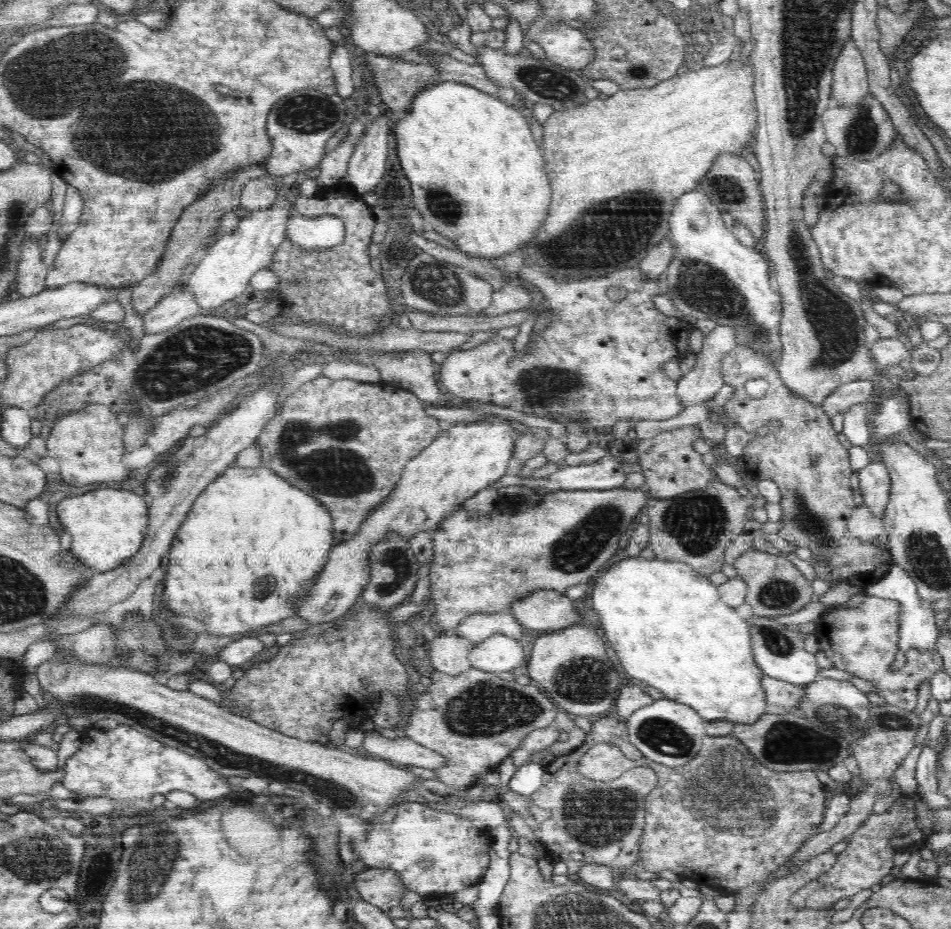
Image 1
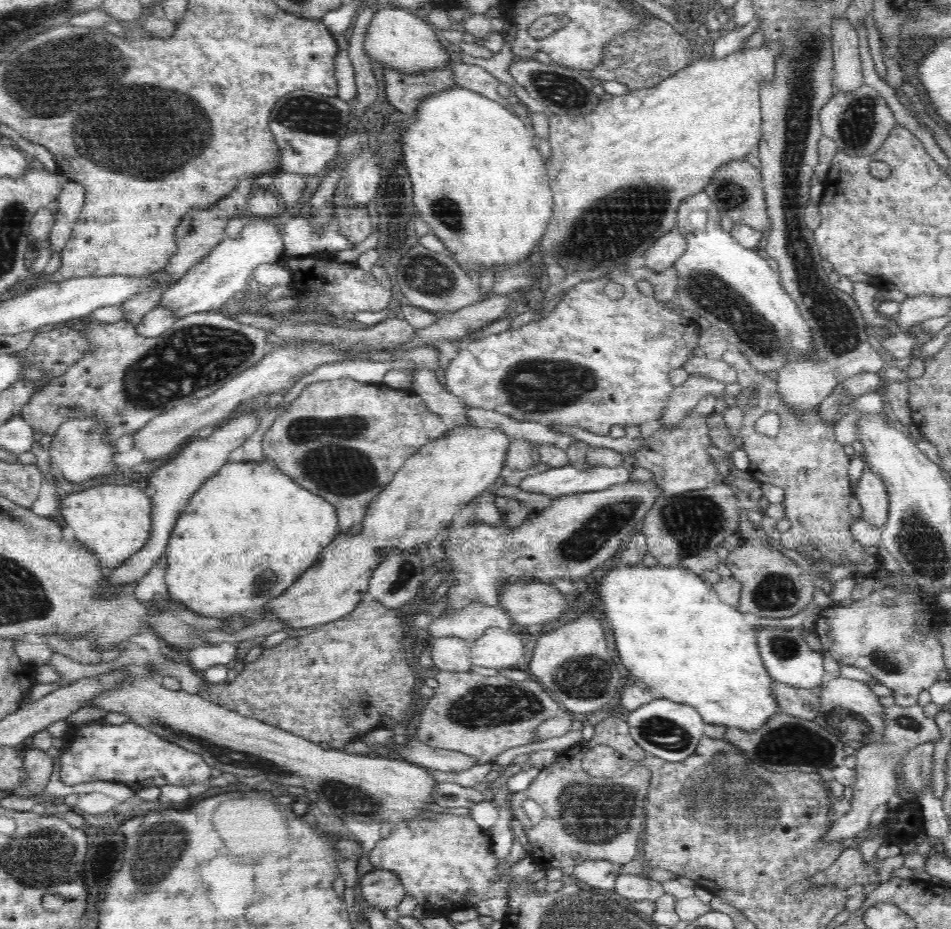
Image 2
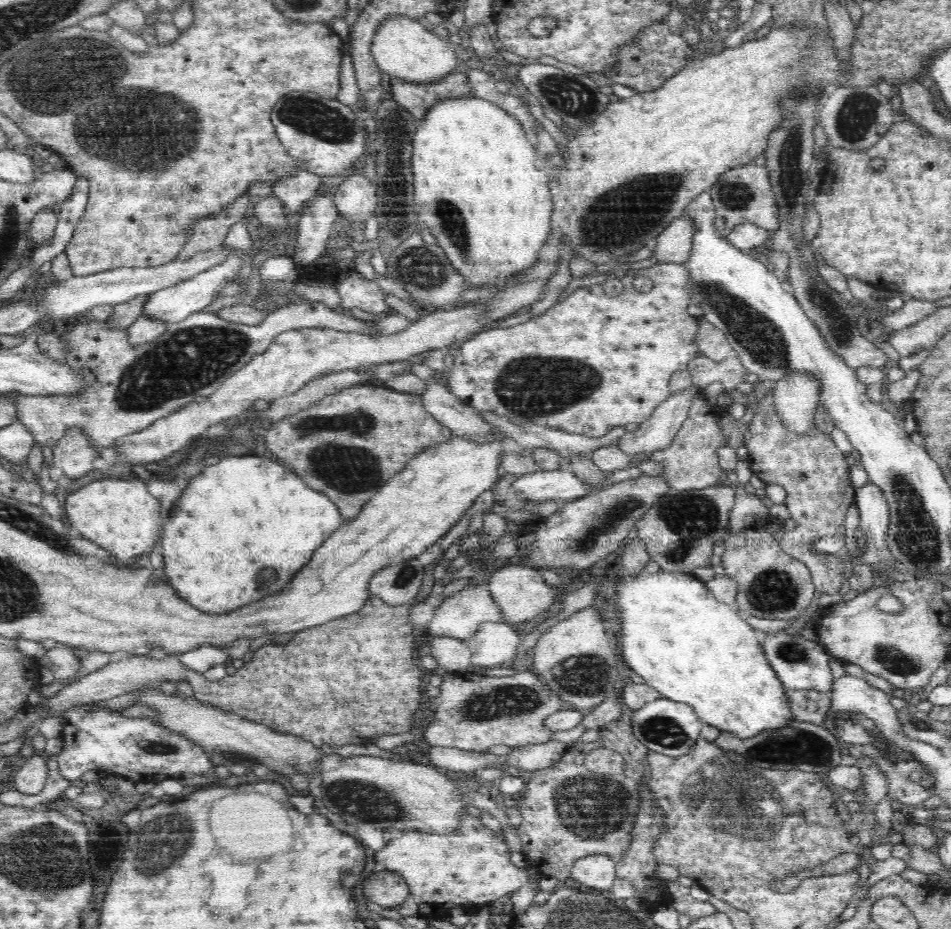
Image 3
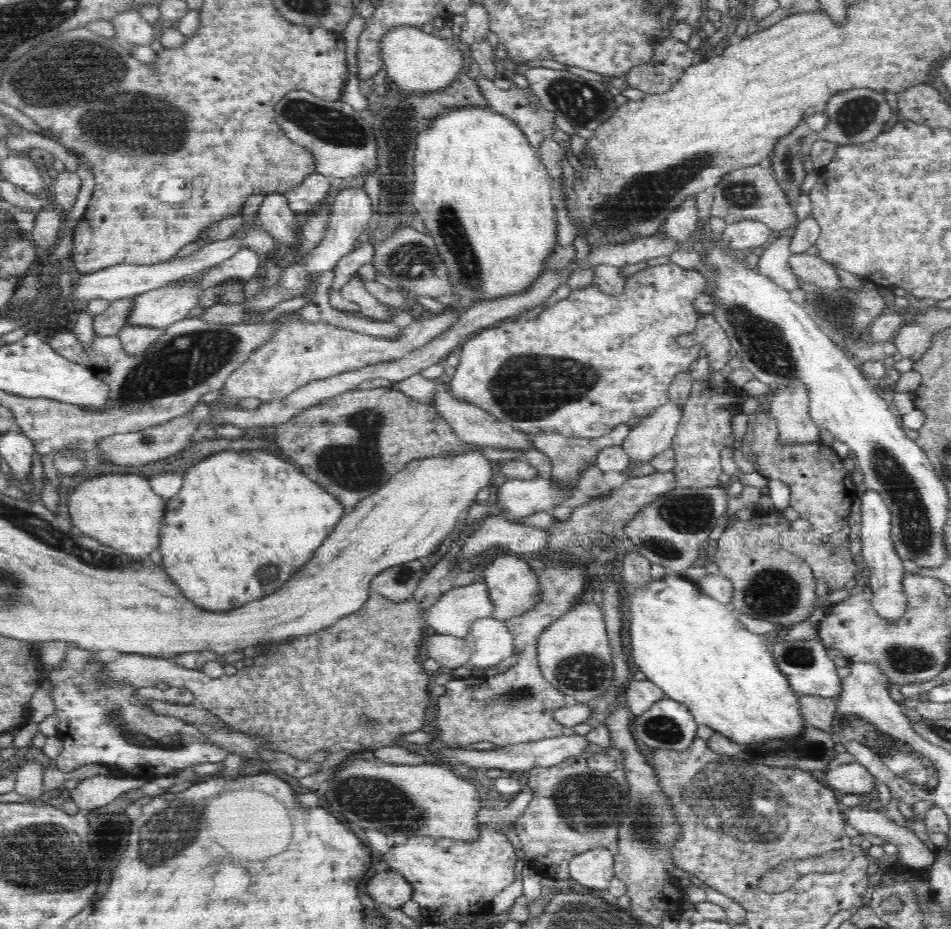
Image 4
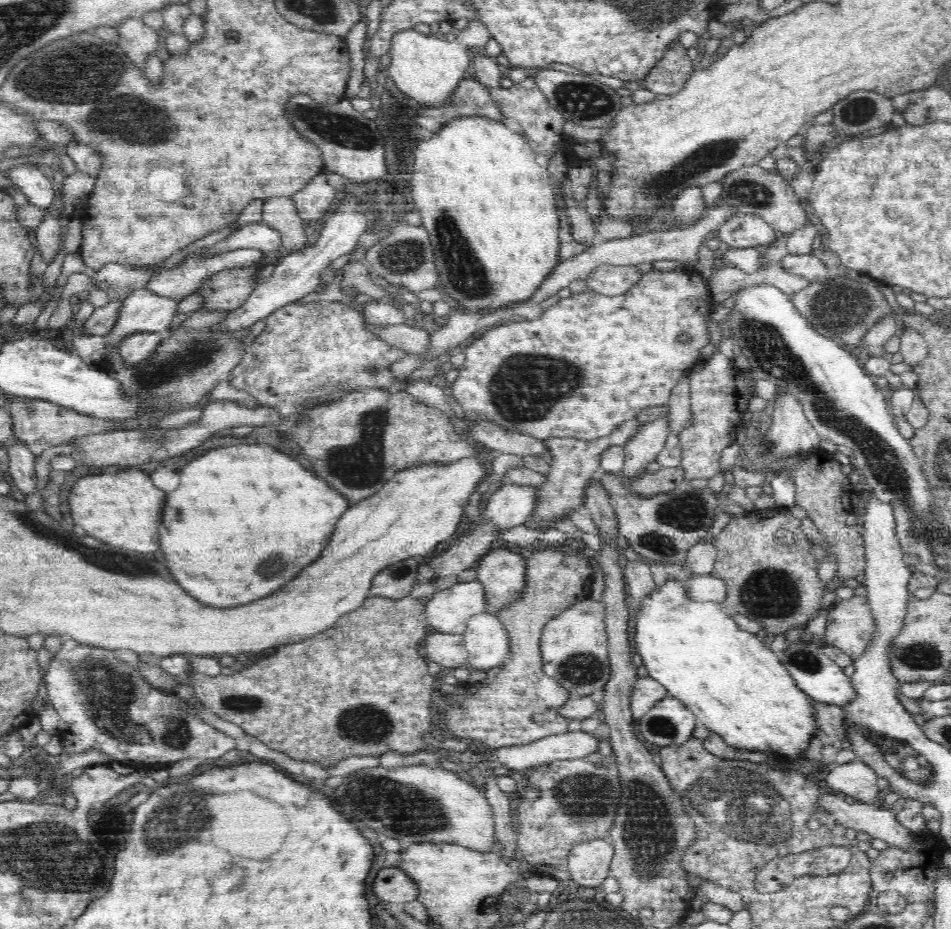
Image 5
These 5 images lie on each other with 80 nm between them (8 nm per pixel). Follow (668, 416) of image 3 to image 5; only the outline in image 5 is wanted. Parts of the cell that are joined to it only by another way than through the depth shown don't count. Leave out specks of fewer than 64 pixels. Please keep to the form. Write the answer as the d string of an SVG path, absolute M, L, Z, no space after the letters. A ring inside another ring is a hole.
M664 416L642 425L623 444L625 460L621 476L625 482L645 473L647 464L654 462L664 448L669 432L668 416Z

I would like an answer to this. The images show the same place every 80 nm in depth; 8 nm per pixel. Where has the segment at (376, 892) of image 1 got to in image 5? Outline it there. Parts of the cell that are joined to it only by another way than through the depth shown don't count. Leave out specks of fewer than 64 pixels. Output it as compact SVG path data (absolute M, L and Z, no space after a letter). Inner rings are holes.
M384 867L377 872L372 890L380 900L396 904L417 900L418 894L416 881L398 867Z

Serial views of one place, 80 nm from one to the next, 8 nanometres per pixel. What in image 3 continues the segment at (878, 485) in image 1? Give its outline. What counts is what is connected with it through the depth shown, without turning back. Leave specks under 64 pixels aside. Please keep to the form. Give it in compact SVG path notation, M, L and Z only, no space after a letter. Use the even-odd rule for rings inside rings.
M868 480L862 487L855 488L855 503L860 513L858 528L866 533L866 562L870 562L870 566L894 568L891 564L896 558L893 558L886 539L890 522L889 507L882 489Z

